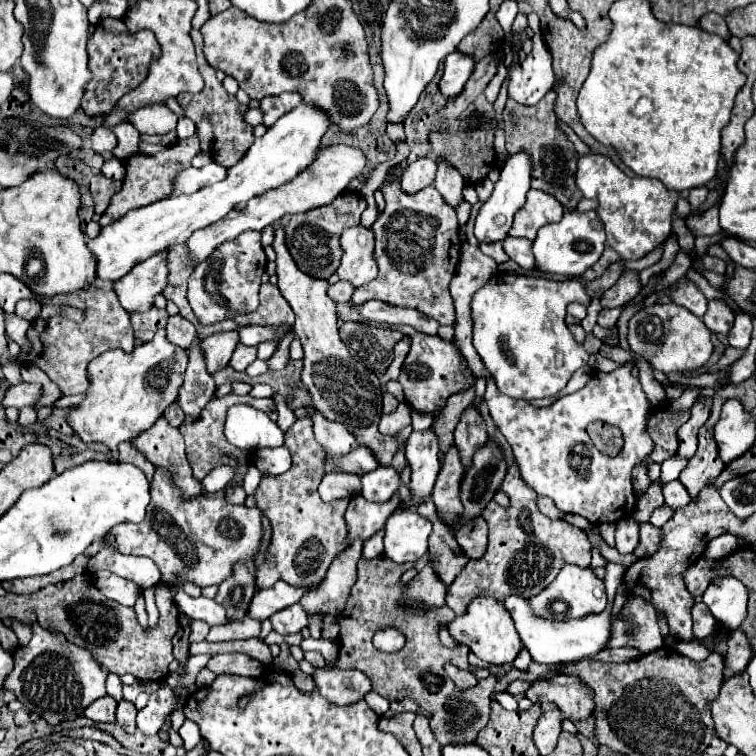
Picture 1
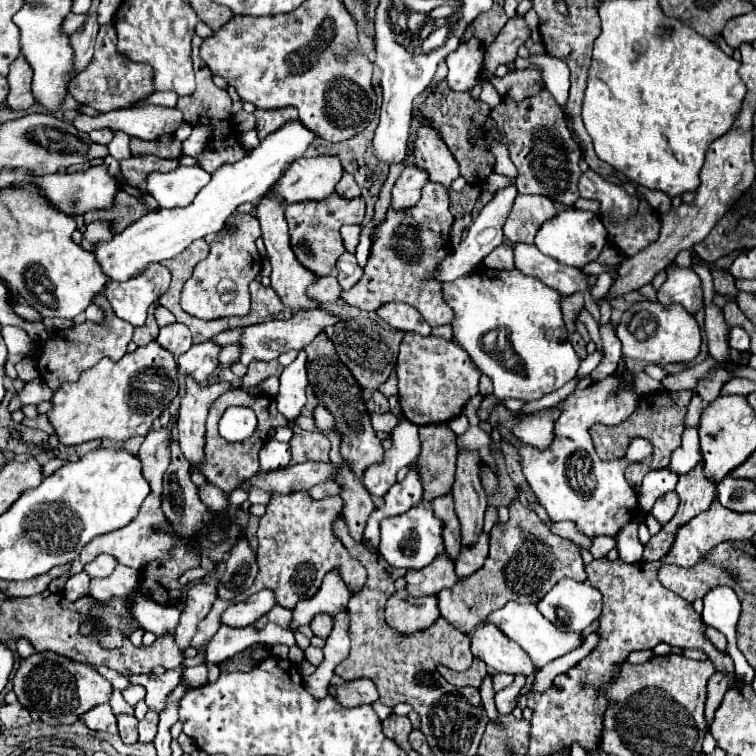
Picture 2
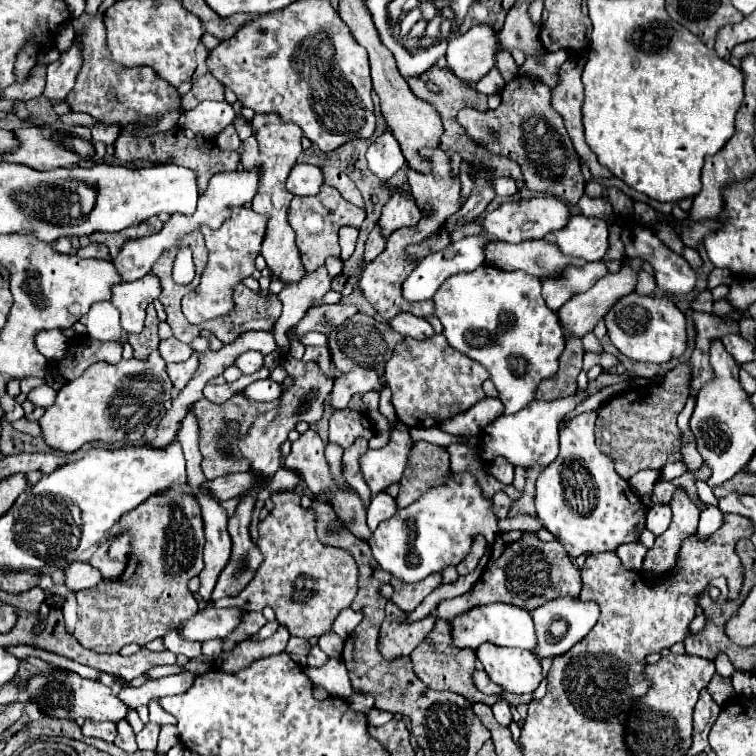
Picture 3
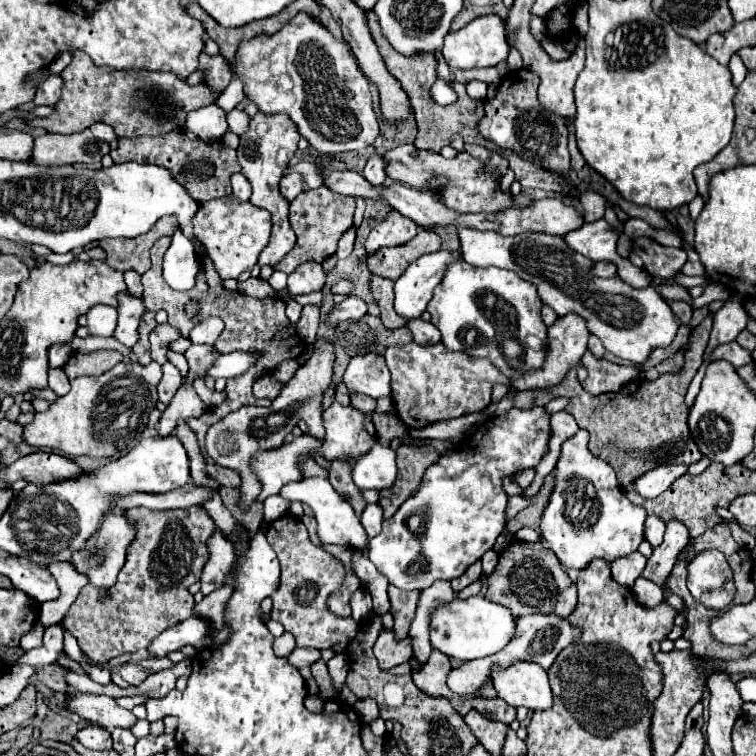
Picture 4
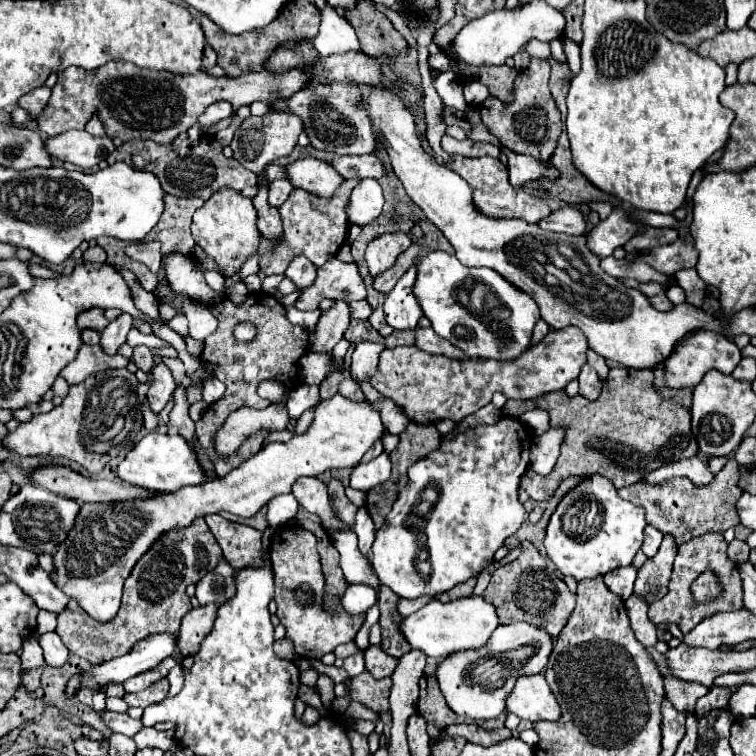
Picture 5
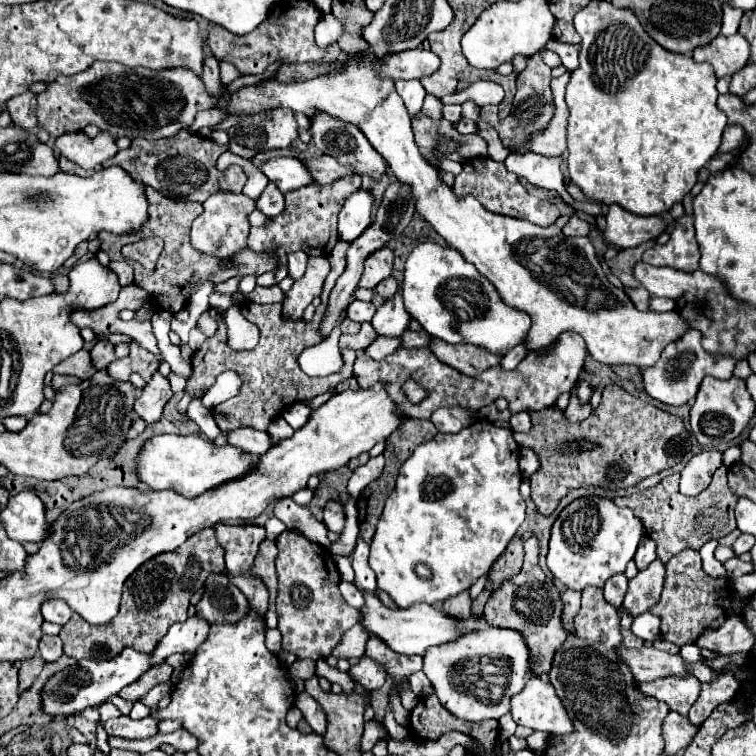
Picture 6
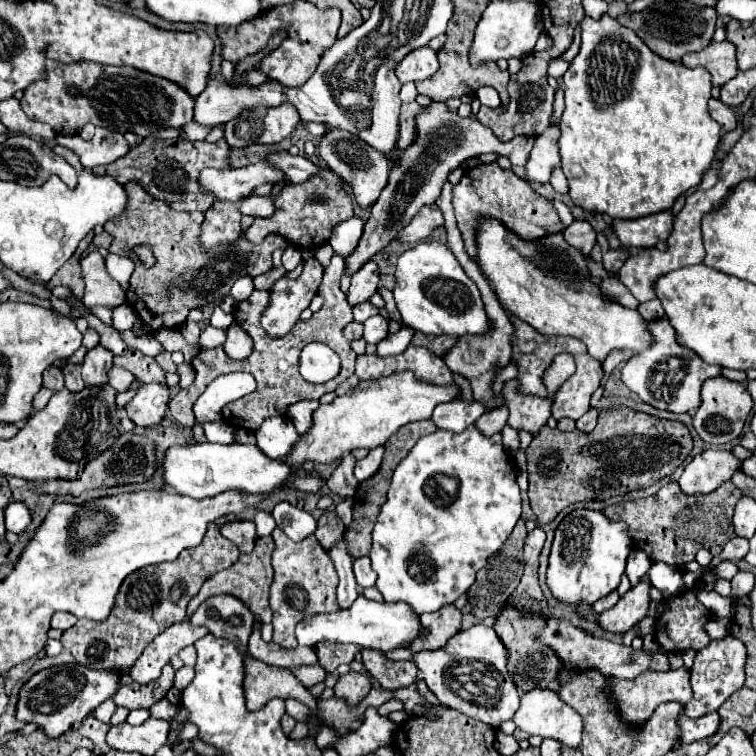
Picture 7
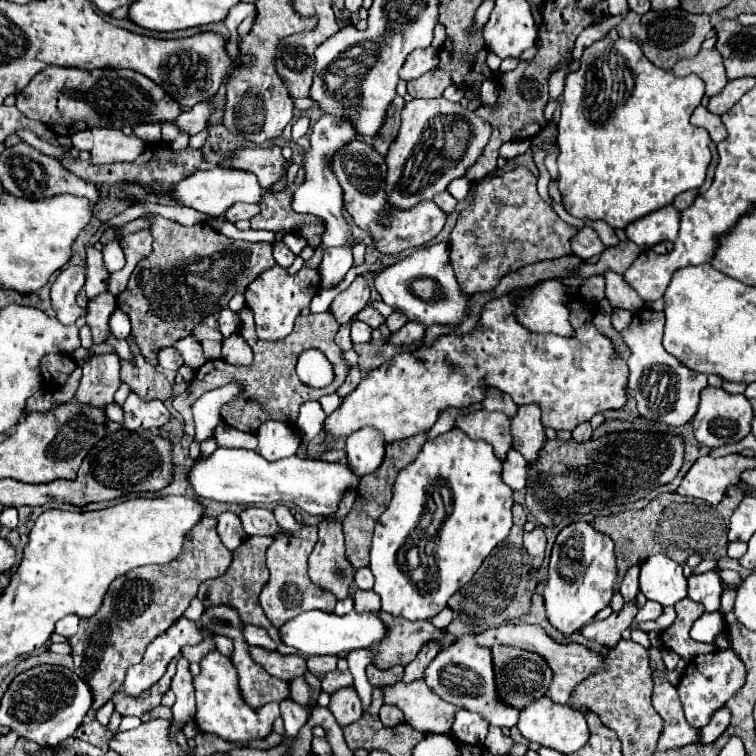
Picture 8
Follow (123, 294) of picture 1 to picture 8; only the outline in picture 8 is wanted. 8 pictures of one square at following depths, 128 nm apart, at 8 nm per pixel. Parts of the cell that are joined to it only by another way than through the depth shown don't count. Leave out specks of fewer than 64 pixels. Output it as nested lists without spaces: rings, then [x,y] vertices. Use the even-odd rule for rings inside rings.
[[[116,354],[92,356],[82,366],[80,388],[76,390],[76,400],[80,404],[90,404],[104,408],[114,400],[114,392],[120,388],[120,358]]]

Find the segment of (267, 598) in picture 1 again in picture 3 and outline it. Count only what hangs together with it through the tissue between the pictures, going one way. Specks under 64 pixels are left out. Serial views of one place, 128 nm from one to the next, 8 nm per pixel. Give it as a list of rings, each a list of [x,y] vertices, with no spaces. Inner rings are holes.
[[[206,606],[196,612],[196,616],[184,620],[178,626],[178,634],[190,642],[206,642],[214,638],[224,638],[240,624],[240,608],[214,608]]]

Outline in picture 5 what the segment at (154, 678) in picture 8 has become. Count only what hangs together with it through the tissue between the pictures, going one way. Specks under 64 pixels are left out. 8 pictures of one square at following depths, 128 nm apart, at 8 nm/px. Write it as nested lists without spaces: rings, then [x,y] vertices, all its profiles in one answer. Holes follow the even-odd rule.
[[[200,606],[192,608],[180,624],[180,630],[176,634],[176,646],[182,656],[192,656],[200,648],[200,640],[208,636],[212,630],[212,620],[216,620],[216,610],[212,606]]]

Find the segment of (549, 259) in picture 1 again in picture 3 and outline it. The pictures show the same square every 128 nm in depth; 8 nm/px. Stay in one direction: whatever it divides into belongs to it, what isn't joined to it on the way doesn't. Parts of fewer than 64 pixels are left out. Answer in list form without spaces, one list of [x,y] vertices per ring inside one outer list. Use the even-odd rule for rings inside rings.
[[[572,216],[568,226],[550,234],[564,254],[584,258],[586,262],[602,260],[608,252],[608,224],[602,218]]]

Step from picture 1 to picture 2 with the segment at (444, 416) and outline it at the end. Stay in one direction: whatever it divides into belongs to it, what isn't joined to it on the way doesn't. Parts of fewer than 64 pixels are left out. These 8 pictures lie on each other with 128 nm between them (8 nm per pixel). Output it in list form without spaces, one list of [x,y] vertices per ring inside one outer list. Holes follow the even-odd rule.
[[[446,424],[420,426],[422,452],[418,472],[422,476],[422,502],[446,496],[454,484],[456,470],[456,434]]]

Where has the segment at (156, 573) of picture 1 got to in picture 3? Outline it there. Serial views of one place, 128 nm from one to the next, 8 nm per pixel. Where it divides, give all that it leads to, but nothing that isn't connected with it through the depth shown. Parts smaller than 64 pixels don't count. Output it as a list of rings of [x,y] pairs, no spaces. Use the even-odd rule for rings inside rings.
[[[76,560],[72,564],[64,564],[62,572],[64,572],[64,584],[70,592],[92,588],[100,582],[100,572],[96,572],[96,568],[92,568],[86,562],[80,562],[80,560]]]

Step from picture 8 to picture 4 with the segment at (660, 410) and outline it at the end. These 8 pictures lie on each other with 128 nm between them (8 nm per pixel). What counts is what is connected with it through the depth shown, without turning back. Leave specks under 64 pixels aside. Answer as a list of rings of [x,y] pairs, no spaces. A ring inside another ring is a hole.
[[[728,342],[728,344],[720,344],[718,348],[712,350],[708,362],[714,362],[714,360],[726,360],[734,368],[740,368],[744,364],[750,364],[752,362],[752,356],[750,356],[748,350],[740,348],[736,342]]]

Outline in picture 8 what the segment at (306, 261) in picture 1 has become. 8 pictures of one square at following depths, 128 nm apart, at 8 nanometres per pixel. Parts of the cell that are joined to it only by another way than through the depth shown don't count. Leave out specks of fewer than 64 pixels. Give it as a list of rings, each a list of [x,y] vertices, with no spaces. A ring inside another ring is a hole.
[[[290,186],[288,190],[282,192],[264,192],[262,200],[260,200],[260,214],[256,214],[250,222],[254,230],[286,230],[290,232],[292,228],[300,226],[300,224],[316,224],[322,222],[320,218],[314,216],[296,216],[296,212],[292,212],[288,200],[292,200],[292,190],[294,186]]]

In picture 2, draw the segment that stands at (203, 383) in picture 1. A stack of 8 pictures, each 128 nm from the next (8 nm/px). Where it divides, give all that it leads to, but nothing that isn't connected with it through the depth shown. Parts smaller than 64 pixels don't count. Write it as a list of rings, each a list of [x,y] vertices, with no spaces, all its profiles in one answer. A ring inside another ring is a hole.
[[[186,380],[186,396],[180,404],[180,416],[178,416],[178,444],[184,454],[184,458],[198,466],[204,460],[204,422],[206,412],[218,396],[222,396],[226,390],[230,390],[230,382],[218,382],[218,384],[196,384],[194,380]]]

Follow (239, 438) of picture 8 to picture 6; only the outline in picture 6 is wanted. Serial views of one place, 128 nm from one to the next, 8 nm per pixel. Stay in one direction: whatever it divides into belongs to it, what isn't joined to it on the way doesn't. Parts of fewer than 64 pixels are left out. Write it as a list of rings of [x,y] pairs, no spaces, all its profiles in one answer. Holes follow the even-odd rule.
[[[196,398],[196,400],[190,402],[190,406],[188,406],[188,418],[192,418],[198,424],[198,428],[206,434],[208,440],[216,440],[222,434],[222,430],[218,428],[218,424],[212,418],[212,412],[208,412],[200,404],[200,398]]]

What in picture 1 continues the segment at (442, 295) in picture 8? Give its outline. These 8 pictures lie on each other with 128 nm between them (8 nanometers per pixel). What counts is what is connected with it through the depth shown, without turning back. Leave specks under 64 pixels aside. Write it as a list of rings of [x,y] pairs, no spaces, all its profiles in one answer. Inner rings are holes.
[[[496,272],[472,296],[472,344],[502,394],[520,400],[554,396],[588,362],[588,352],[574,340],[564,322],[566,306],[576,300],[590,300],[578,280],[554,282],[502,272]]]

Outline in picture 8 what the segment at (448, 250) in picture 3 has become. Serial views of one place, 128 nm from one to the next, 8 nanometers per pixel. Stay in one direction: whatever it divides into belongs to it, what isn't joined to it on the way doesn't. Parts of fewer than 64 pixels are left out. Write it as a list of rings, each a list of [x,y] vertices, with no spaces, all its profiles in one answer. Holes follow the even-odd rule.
[[[354,320],[352,322],[352,328],[350,328],[350,338],[354,344],[362,344],[362,342],[370,342],[370,334],[372,330],[368,328],[368,324],[360,322],[360,320]]]

